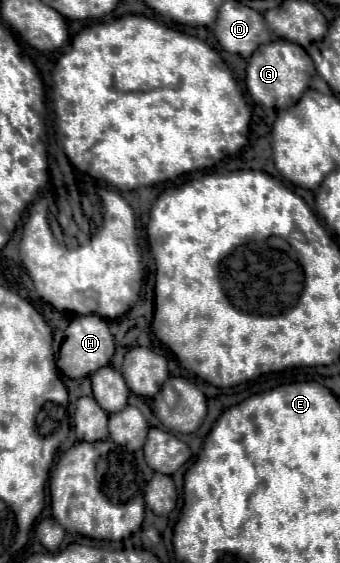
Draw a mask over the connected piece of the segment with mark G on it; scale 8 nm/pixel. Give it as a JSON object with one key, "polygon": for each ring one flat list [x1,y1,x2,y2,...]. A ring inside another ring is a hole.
{"polygon":[[283,39,263,44,248,59,247,65,247,90,257,104,263,104,267,108,287,108,291,104,297,104,297,100,308,88,311,76,315,74,313,60,307,56,307,52,299,44]]}

